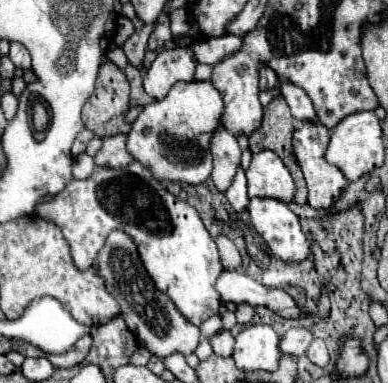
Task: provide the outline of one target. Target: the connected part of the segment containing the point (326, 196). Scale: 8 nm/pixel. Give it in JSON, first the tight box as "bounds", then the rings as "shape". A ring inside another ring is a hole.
{"bounds":[293,122,349,210],"shape":[[[303,122],[293,134],[295,158],[303,170],[303,176],[305,176],[307,188],[309,188],[309,206],[315,210],[325,210],[325,208],[333,206],[349,184],[347,178],[341,174],[341,170],[337,170],[337,166],[333,166],[325,160],[327,144],[329,144],[329,130],[319,122]]]}

